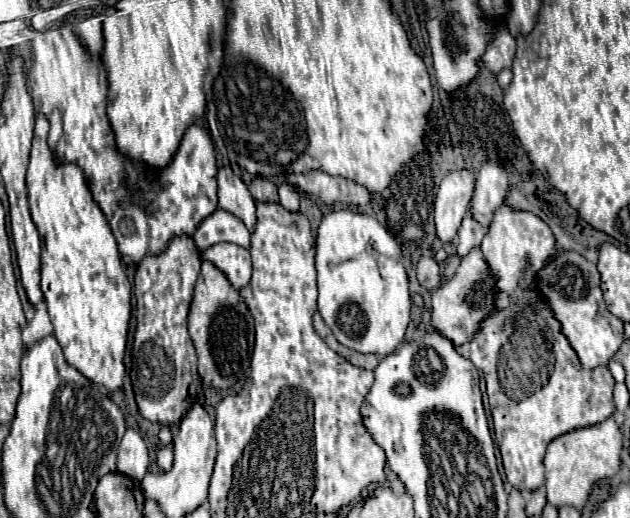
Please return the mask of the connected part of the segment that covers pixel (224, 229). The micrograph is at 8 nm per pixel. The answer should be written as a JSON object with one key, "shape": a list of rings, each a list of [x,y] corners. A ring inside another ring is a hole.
{"shape":[[[217,209],[213,215],[209,215],[193,235],[199,251],[205,251],[217,243],[235,243],[249,249],[249,237],[251,233],[247,231],[247,227],[235,215],[223,209]]]}

